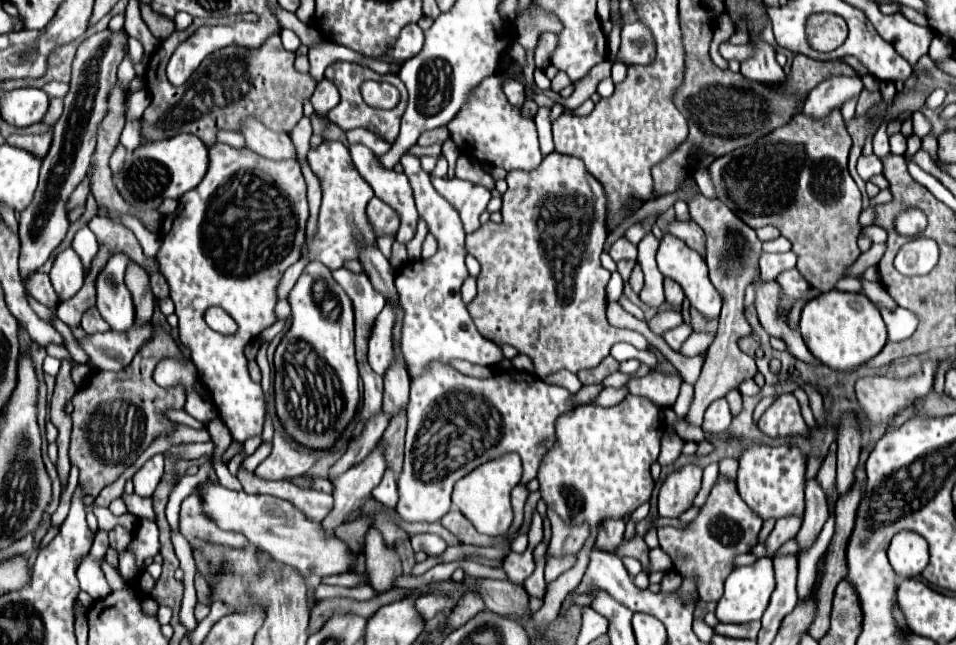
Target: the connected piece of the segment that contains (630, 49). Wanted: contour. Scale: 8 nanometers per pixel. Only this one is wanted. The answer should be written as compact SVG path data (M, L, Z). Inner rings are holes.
M644 22L626 24L622 28L622 46L616 60L624 64L652 64L652 58L656 58L652 32L644 28Z

